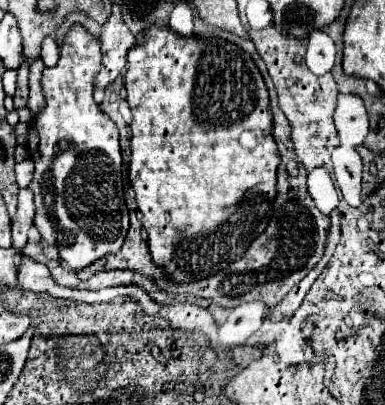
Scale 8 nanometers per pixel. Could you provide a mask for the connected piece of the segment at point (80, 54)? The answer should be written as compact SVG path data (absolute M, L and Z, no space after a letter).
M73 26L61 46L57 66L43 70L45 108L29 126L27 150L35 162L35 174L29 188L35 194L35 226L41 238L59 248L59 260L73 270L87 268L91 262L117 252L129 230L129 210L121 180L121 150L117 126L93 100L93 78L101 66L101 44L83 26Z

